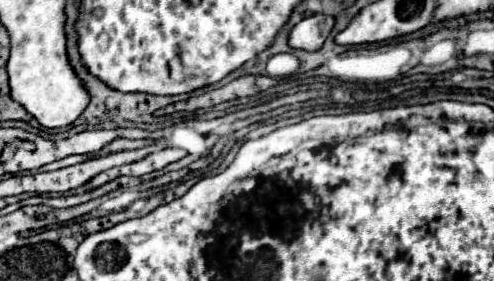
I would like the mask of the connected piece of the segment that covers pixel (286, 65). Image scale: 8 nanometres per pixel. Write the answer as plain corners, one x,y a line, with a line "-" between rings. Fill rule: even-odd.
280,53
268,61
268,75
270,77
288,77
288,75
294,75
298,71
298,67
300,67
300,61
292,53

